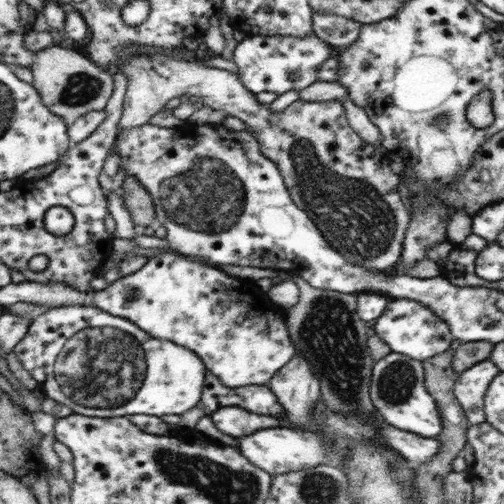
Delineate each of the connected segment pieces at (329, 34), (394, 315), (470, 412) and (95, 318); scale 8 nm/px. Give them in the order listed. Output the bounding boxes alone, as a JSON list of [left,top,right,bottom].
[[312,12,363,52],[372,299,454,361],[454,359,500,427],[12,305,208,418]]

